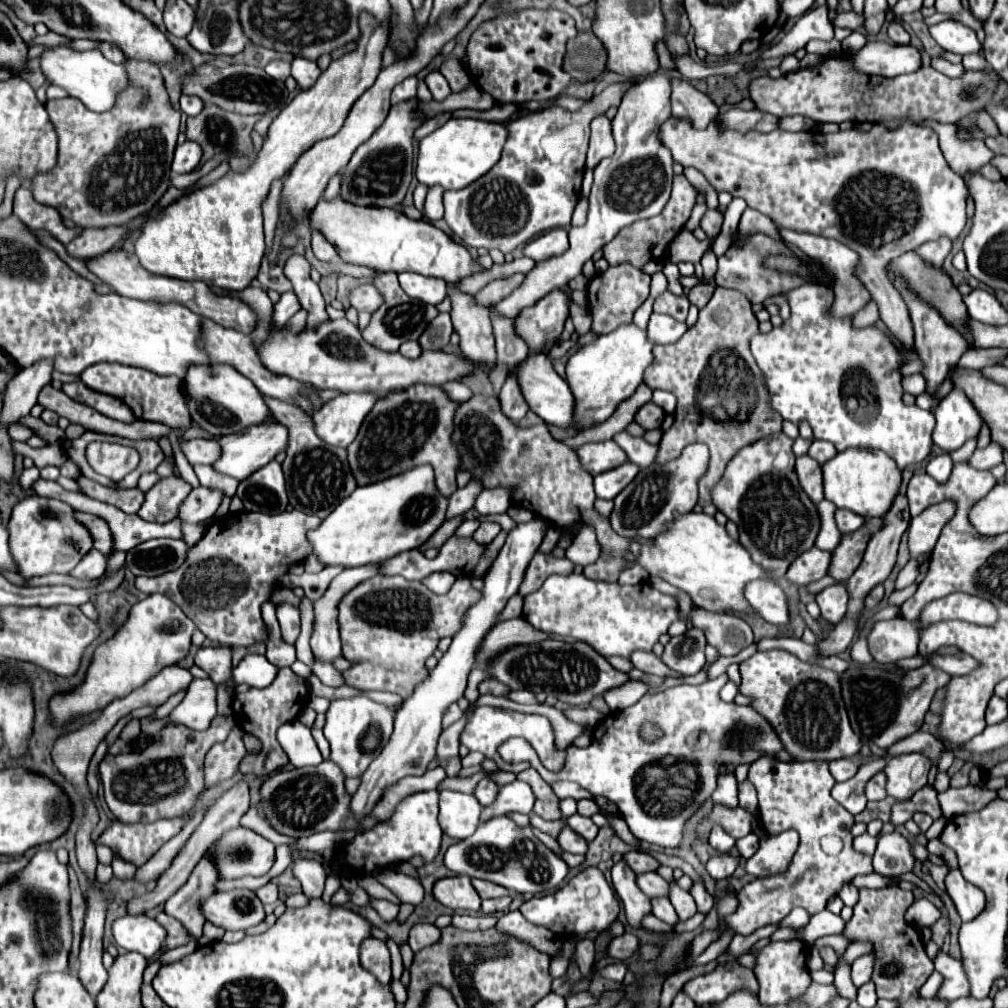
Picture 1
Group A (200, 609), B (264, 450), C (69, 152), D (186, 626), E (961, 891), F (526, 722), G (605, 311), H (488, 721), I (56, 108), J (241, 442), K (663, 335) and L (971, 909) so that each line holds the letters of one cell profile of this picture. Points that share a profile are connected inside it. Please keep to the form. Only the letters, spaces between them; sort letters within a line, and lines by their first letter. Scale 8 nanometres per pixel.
A
B J
C I
D
E L
F H
G
K

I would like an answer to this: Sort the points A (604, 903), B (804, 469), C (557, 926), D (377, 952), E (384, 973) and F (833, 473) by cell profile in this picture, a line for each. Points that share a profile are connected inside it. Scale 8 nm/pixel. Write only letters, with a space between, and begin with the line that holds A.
A C
B
D E
F

